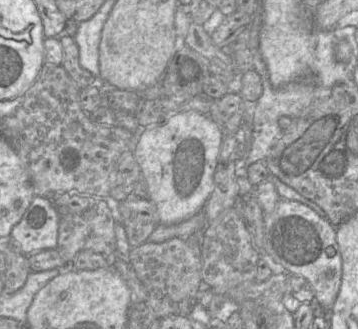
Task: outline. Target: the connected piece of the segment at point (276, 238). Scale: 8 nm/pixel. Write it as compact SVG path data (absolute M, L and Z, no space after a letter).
M281 198L271 213L264 214L267 252L288 274L299 275L311 284L315 301L331 311L340 290L342 259L336 241L336 227L314 210L298 201Z

